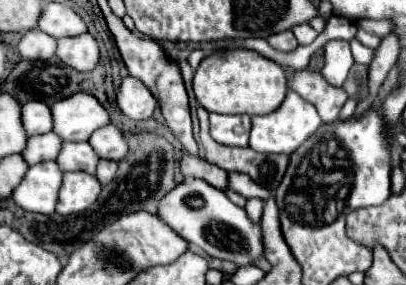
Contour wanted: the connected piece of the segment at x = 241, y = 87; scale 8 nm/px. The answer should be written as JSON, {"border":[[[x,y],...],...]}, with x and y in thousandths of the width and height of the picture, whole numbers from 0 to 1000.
{"border":[[[547,172],[502,200],[478,256],[478,333],[517,396],[655,404],[704,340],[704,270],[685,221],[616,172]]]}

